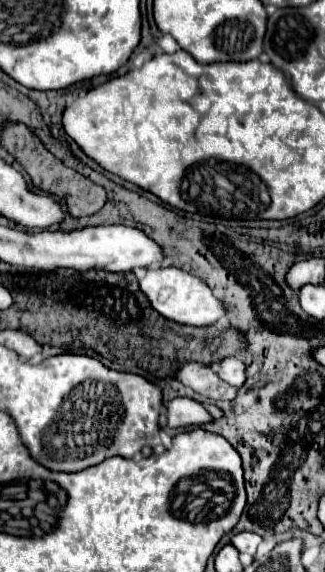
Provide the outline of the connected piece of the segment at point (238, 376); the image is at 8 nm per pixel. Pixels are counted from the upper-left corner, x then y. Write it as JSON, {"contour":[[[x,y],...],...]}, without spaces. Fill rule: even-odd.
{"contour":[[[227,357],[219,365],[215,365],[215,371],[219,373],[219,377],[223,377],[223,381],[231,383],[237,389],[241,389],[247,383],[247,371],[245,369],[247,369],[245,361],[241,361],[237,357]]]}

